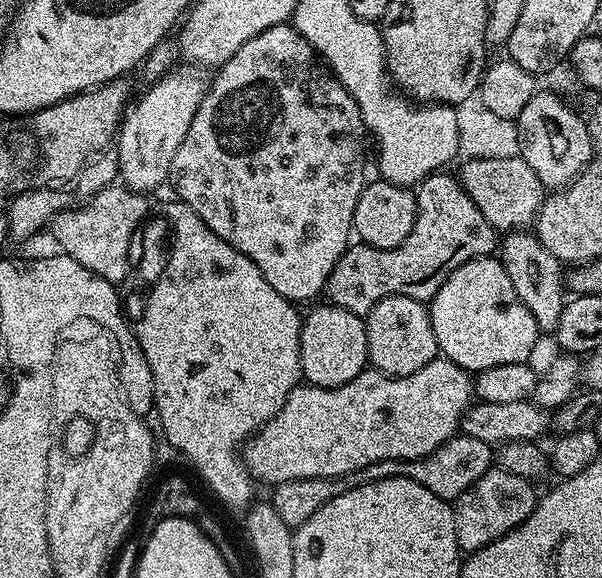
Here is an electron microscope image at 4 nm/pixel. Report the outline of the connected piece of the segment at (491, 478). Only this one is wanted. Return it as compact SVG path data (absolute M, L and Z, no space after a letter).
M496 467L487 470L483 479L467 487L467 491L463 491L463 495L455 502L453 518L457 532L457 548L466 554L475 553L522 525L539 500L538 494L533 494L533 488L530 481L519 475L511 475L511 471Z

